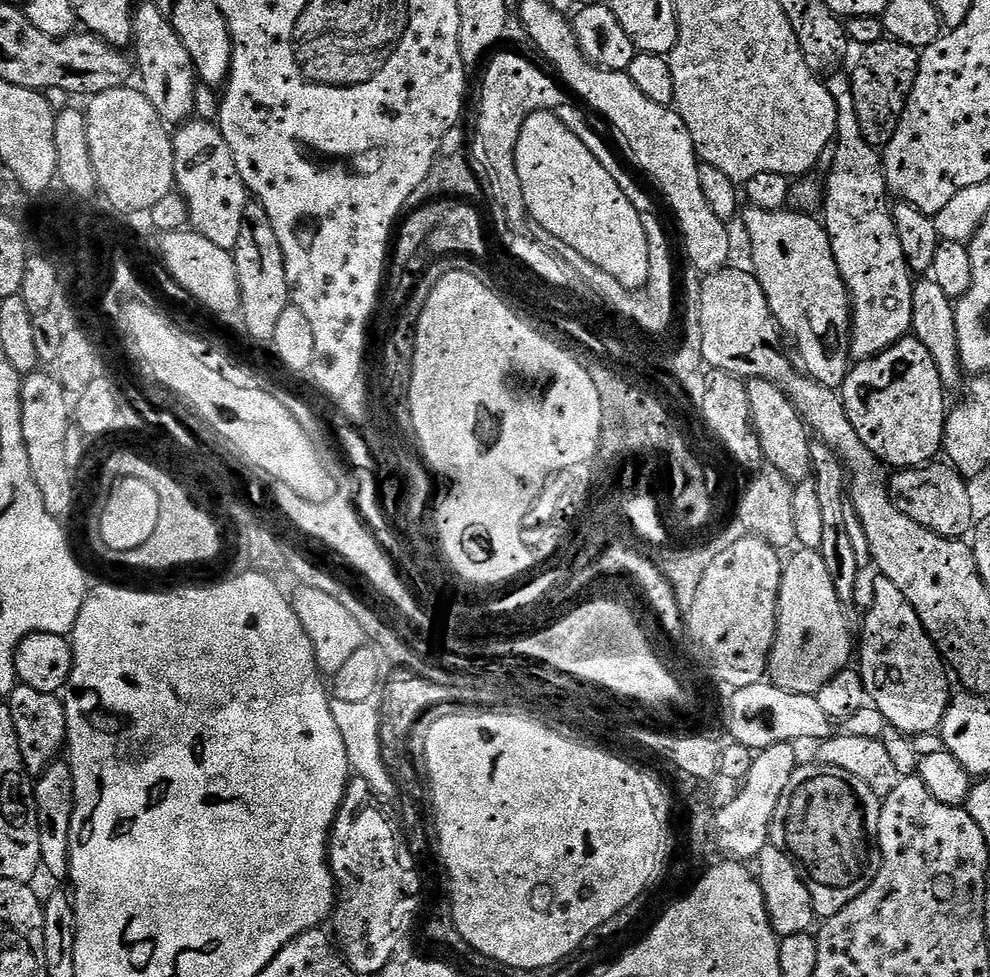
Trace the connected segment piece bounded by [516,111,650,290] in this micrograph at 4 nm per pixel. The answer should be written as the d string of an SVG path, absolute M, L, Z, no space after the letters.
M555 111L535 112L530 114L530 118L526 118L526 122L522 126L522 134L518 138L518 146L516 147L516 165L518 166L518 182L522 182L522 198L526 202L528 207L527 215L531 220L538 222L543 229L550 230L554 237L560 238L562 242L566 242L574 250L578 250L578 254L582 254L587 261L594 262L594 266L600 267L606 274L612 274L622 286L631 290L640 290L645 287L650 274L650 250L647 246L646 232L642 228L640 213L630 204L629 199L618 188L618 184L614 182L614 178L606 172L605 167L598 162L594 154L559 120Z

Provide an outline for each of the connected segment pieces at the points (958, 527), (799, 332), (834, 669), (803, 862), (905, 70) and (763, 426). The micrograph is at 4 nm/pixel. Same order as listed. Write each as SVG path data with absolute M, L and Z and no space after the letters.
M929 462L918 468L901 468L888 477L888 493L906 518L926 526L940 536L964 538L973 531L971 516L972 497L968 493L969 481L961 476L951 463Z
M745 207L742 212L744 228L752 243L752 268L764 303L770 306L772 319L780 325L781 333L796 343L795 355L803 371L824 388L843 389L844 380L854 363L852 359L852 297L834 260L828 232L815 215L785 210L771 212L761 208Z
M801 548L799 552L794 553L790 559L784 564L784 573L782 574L782 582L780 583L780 613L776 616L776 641L772 647L772 655L768 657L768 671L770 673L771 683L776 684L782 690L790 690L794 694L814 694L822 686L826 686L828 682L843 668L849 667L851 658L854 656L854 632L848 629L848 620L844 617L845 605L838 598L838 594L834 590L834 582L830 578L830 573L826 570L826 562L821 558L819 551L814 548Z
M841 768L824 770L821 776L812 776L805 784L799 784L783 801L782 814L774 821L770 840L792 857L804 875L817 917L826 921L854 902L878 874L878 822L882 800L862 778L854 778L854 774Z
M885 38L863 49L864 57L856 64L856 69L851 69L852 89L854 90L854 110L858 110L858 126L862 126L862 134L870 146L883 150L894 138L894 130L898 130L898 122L906 110L906 102L914 90L914 82L918 78L920 65L920 52L915 48L906 46L902 42Z
M748 380L747 387L752 428L761 442L761 454L767 467L778 470L793 482L809 479L812 475L810 446L814 440L808 425L800 417L788 395L769 380Z

